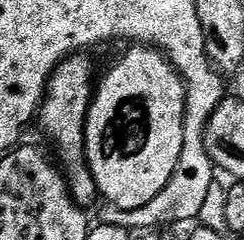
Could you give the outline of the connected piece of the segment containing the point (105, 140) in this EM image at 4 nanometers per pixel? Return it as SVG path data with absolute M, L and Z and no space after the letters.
M133 46L130 52L125 52L118 58L117 64L113 64L109 68L109 73L105 77L100 77L99 83L96 85L93 94L93 105L89 107L89 117L85 123L85 159L89 165L89 173L95 178L98 193L102 197L109 199L108 203L114 208L122 208L124 212L127 210L135 210L139 206L147 206L147 202L151 202L151 198L155 198L155 194L159 194L159 190L163 190L163 186L167 186L167 182L171 182L171 174L175 174L177 163L179 162L179 154L183 150L183 130L185 129L185 83L181 81L181 75L169 63L163 52L158 52L152 46Z

